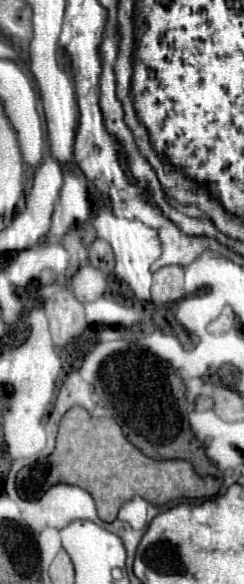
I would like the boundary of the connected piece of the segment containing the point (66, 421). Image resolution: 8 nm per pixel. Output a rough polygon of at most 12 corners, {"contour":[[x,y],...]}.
{"contour":[[79,406],[55,450],[17,474],[17,494],[87,490],[107,524],[143,496],[213,498],[189,462],[147,458],[113,418]]}

